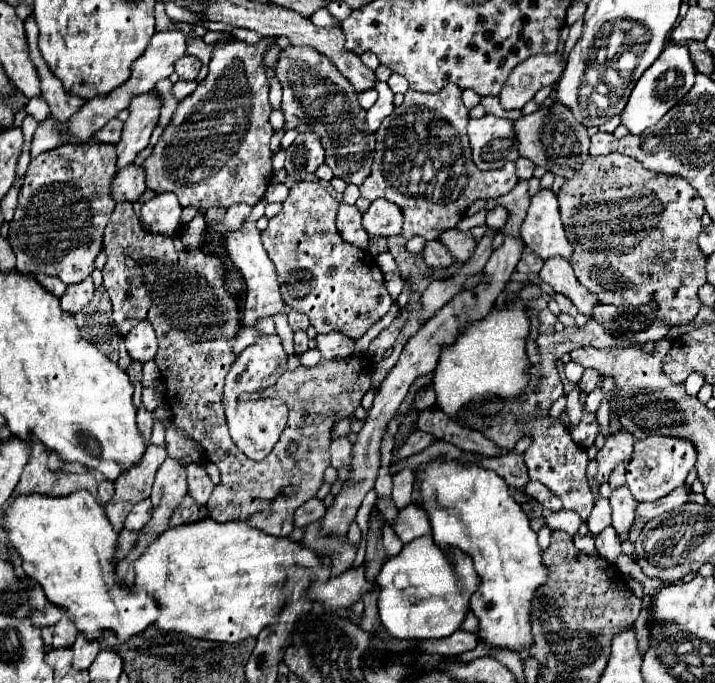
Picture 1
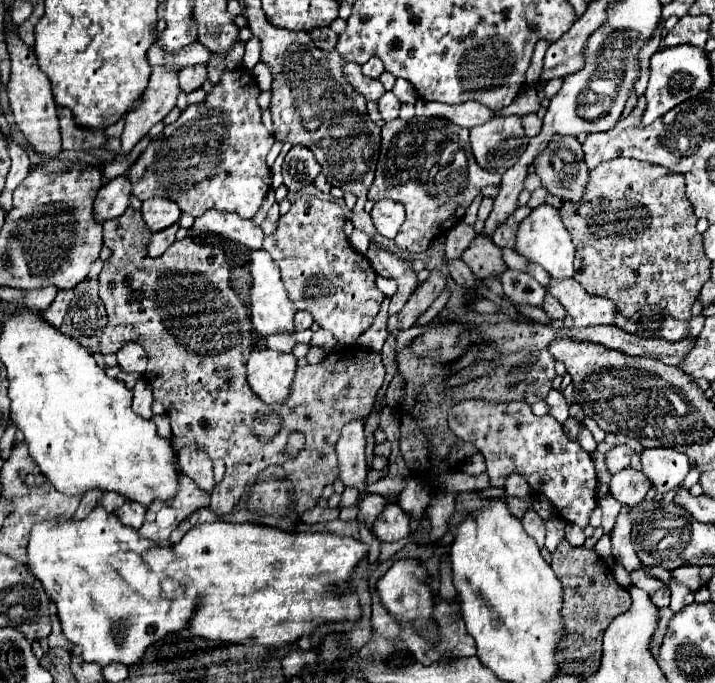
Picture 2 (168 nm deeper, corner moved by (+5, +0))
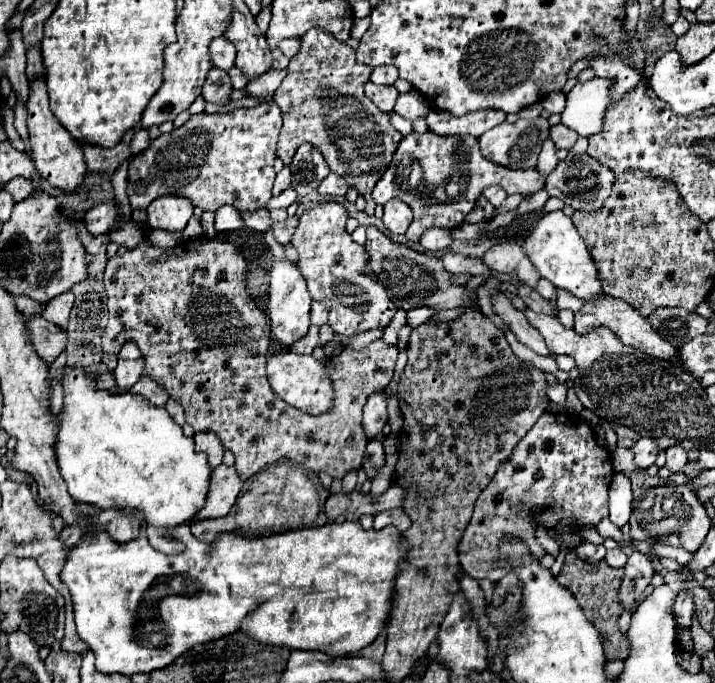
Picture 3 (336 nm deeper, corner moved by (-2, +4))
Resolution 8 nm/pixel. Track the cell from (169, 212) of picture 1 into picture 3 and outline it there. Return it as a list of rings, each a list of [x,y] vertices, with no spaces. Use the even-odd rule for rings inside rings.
[[[161,196],[147,206],[147,224],[161,230],[183,230],[193,214],[193,204],[181,196]]]

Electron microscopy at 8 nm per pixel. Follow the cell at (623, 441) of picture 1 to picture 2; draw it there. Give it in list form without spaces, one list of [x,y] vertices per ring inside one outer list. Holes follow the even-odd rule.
[[[616,446],[606,454],[606,464],[612,474],[628,468],[630,460],[632,460],[632,450],[628,446]]]

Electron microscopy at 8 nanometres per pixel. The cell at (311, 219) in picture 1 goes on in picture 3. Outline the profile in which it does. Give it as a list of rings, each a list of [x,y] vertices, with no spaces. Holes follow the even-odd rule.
[[[321,202],[299,216],[297,230],[291,238],[291,246],[299,252],[297,268],[307,280],[311,298],[331,306],[329,326],[343,336],[371,328],[385,328],[397,310],[381,282],[375,282],[363,274],[369,258],[365,254],[365,248],[353,242],[351,234],[347,234],[347,218],[349,214],[343,204]]]

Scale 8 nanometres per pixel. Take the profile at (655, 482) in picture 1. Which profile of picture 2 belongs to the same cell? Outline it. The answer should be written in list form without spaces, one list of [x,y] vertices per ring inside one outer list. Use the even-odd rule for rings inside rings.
[[[672,448],[644,450],[640,460],[642,460],[644,476],[652,480],[654,490],[658,494],[666,494],[668,490],[680,486],[690,470],[686,454],[676,452]]]

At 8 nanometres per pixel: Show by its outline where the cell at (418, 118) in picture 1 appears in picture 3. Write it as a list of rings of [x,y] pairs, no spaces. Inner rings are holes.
[[[429,130],[423,134],[411,132],[399,142],[393,154],[393,162],[389,164],[387,172],[373,188],[373,200],[375,204],[385,204],[391,198],[401,198],[403,202],[407,202],[413,208],[415,218],[409,224],[405,238],[411,242],[419,242],[423,232],[433,226],[457,228],[465,220],[465,216],[473,210],[473,204],[483,194],[483,190],[493,184],[501,186],[509,194],[519,192],[519,194],[531,196],[545,186],[543,182],[545,182],[545,176],[537,172],[535,168],[533,170],[509,170],[505,176],[505,166],[493,164],[487,158],[483,158],[479,150],[479,140],[473,136],[437,138],[437,134]],[[409,160],[417,162],[423,170],[421,182],[413,188],[409,186]]]

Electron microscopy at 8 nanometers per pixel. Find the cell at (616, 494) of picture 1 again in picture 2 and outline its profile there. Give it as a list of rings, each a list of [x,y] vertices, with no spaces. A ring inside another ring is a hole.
[[[622,506],[618,522],[616,522],[614,530],[612,530],[612,556],[616,558],[618,564],[622,564],[626,568],[626,572],[636,572],[636,570],[640,570],[642,562],[636,556],[634,544],[630,542],[632,526],[630,526],[628,512],[630,512],[630,508]]]

